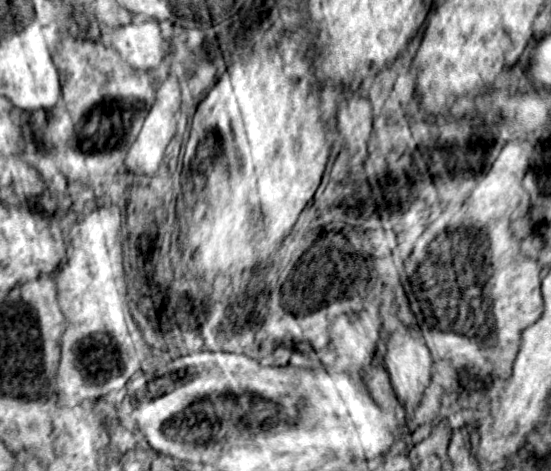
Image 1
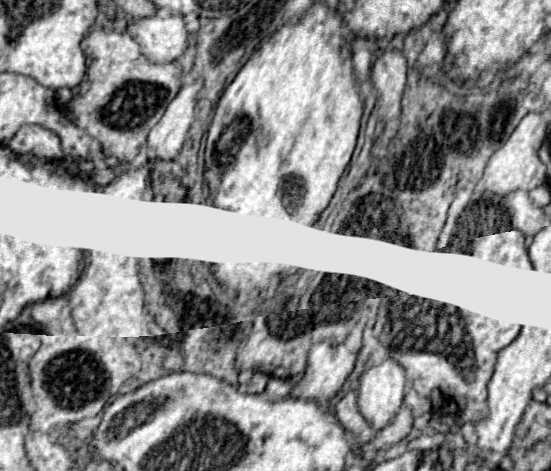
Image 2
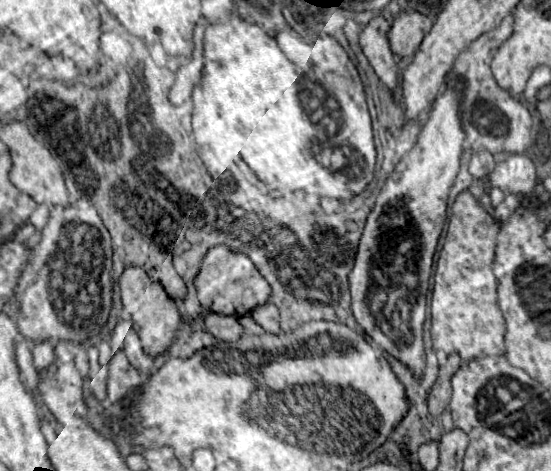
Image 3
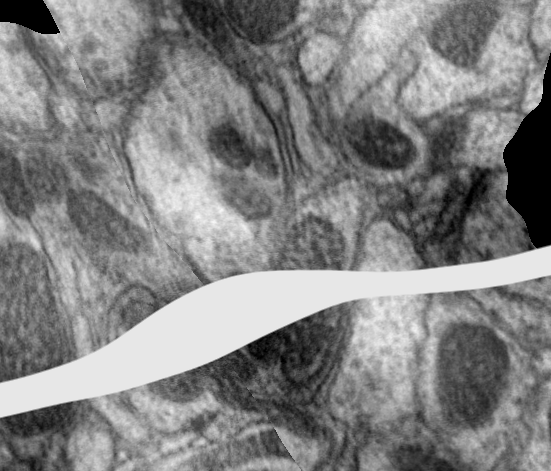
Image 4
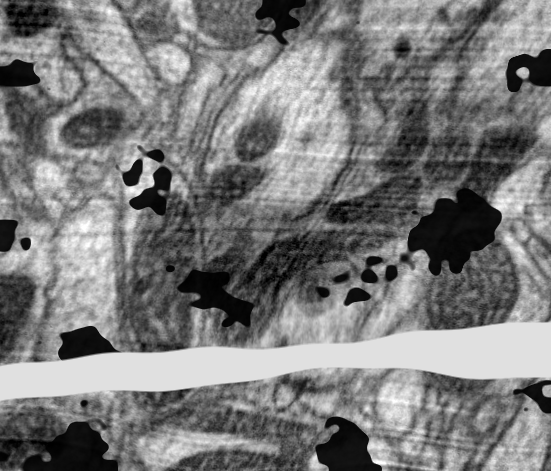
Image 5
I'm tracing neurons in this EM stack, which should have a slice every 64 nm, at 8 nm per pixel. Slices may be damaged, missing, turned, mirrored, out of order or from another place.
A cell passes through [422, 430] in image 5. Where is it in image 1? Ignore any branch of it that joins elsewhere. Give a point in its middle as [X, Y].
[432, 403]

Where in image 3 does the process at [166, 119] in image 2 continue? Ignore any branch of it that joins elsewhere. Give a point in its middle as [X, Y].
[374, 41]

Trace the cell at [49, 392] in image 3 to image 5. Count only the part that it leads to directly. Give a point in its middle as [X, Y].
[459, 443]

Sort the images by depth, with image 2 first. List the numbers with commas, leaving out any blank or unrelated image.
2, 1, 4, 5, 3

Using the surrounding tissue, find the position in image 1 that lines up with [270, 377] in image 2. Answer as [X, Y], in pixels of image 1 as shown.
[292, 352]

